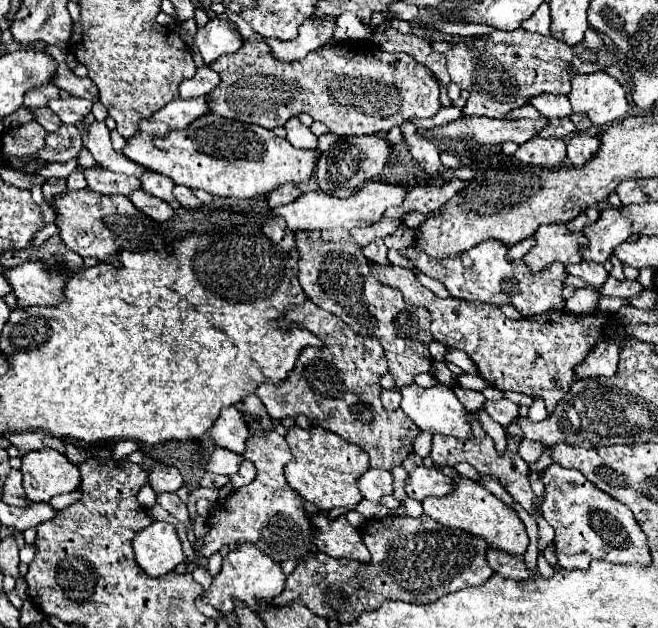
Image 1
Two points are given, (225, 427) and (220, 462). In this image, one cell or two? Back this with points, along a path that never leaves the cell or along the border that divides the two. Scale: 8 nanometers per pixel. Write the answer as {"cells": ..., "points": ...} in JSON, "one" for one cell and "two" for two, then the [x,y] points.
{"cells":"two","points":[[218,447],[224,447],[226,450],[234,451],[234,454],[242,454]]}

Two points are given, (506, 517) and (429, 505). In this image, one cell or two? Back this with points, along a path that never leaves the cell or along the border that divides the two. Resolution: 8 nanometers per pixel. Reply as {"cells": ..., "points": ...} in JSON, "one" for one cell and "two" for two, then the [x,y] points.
{"cells":"one","points":[[495,506],[475,515],[437,513]]}

